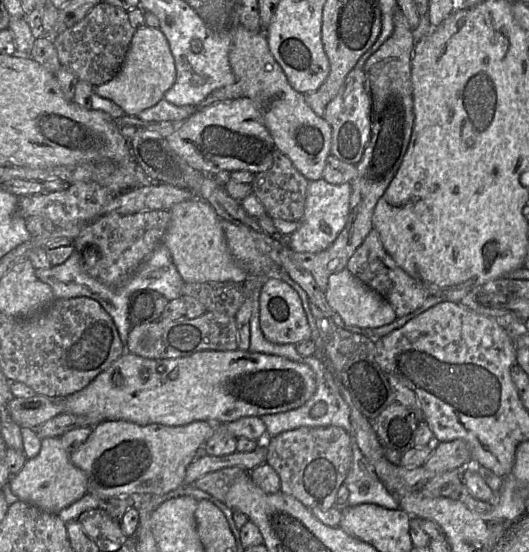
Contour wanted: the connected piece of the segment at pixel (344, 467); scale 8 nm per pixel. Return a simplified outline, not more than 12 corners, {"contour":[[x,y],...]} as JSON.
{"contour":[[337,426],[267,440],[280,492],[309,509],[336,506],[352,463]]}

